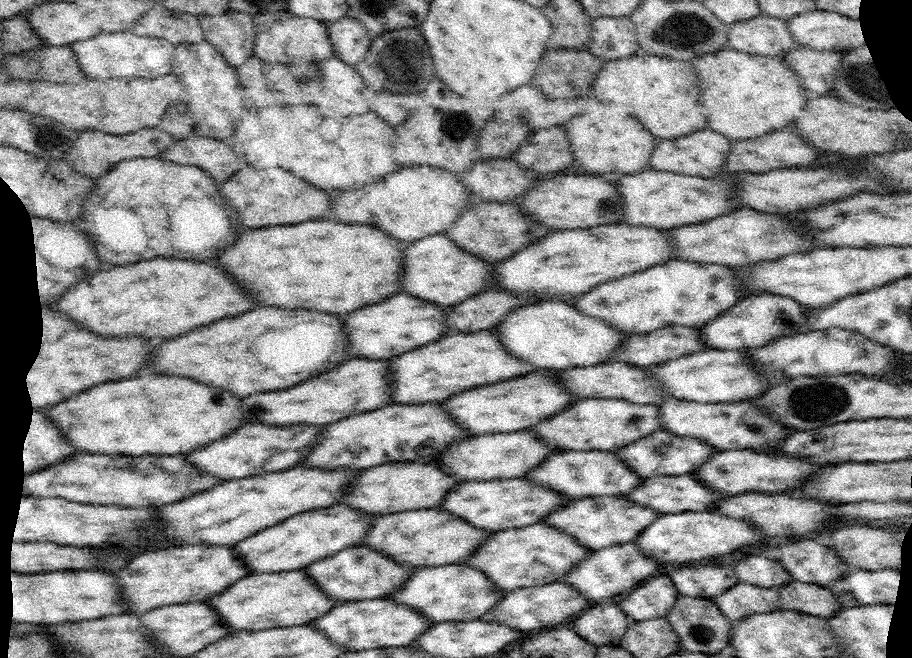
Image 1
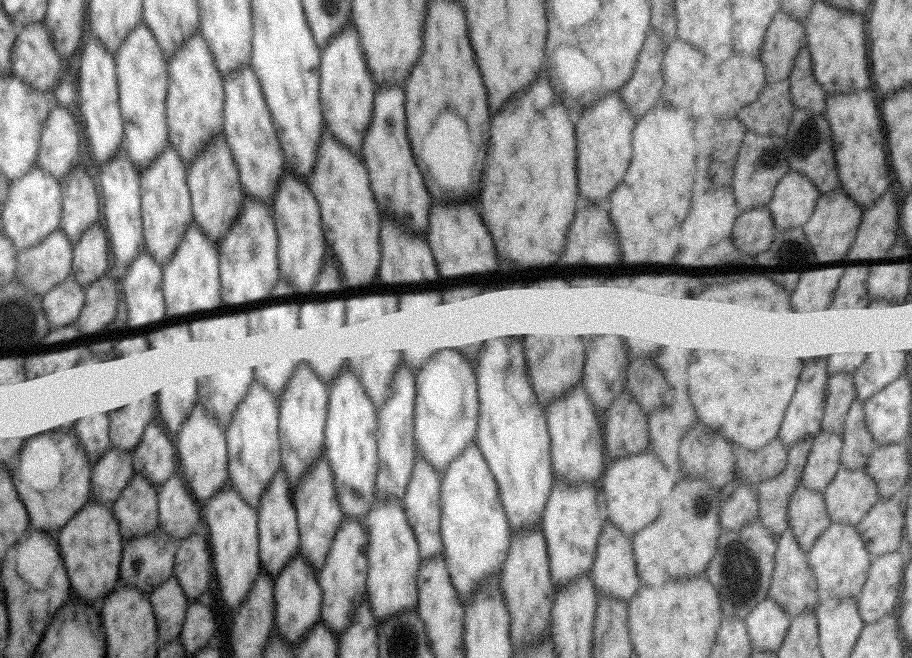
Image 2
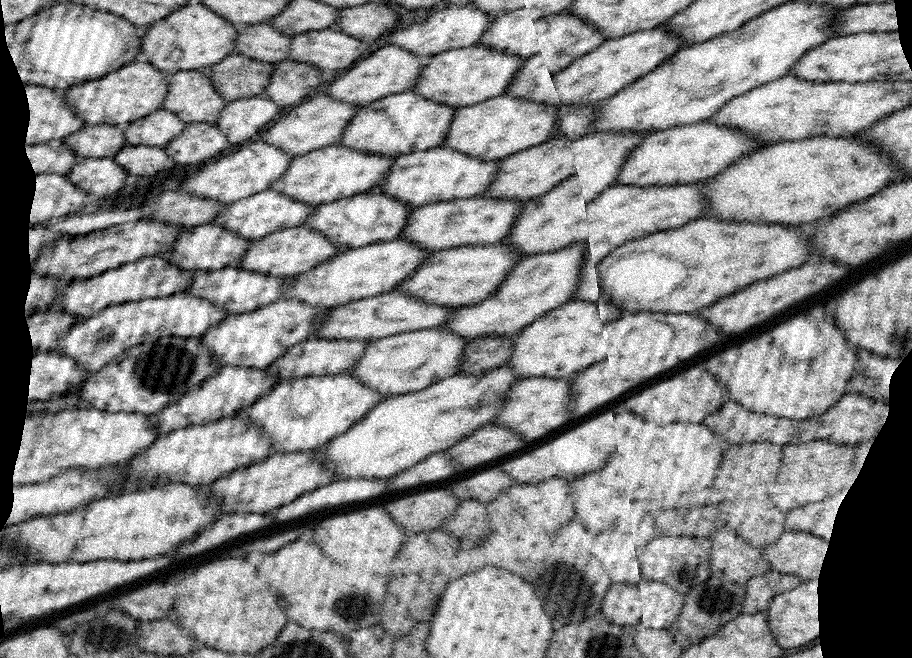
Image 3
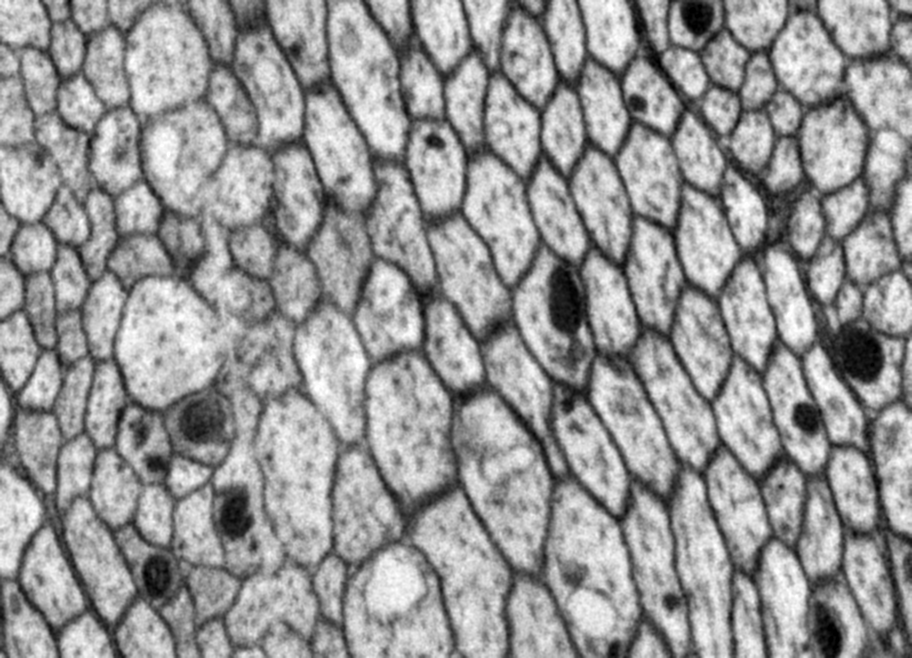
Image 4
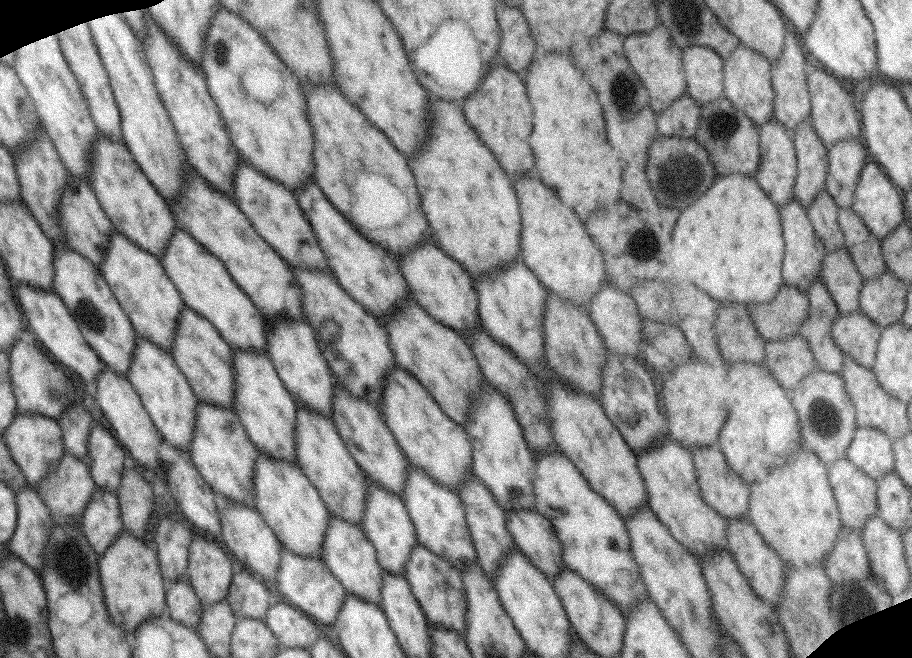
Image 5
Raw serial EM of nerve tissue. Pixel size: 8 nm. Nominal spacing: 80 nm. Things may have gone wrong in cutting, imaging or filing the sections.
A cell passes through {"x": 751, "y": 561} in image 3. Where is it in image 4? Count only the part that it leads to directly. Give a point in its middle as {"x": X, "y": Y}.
{"x": 212, "y": 589}

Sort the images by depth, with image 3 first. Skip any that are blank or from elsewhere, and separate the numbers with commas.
3, 2, 1, 5, 4

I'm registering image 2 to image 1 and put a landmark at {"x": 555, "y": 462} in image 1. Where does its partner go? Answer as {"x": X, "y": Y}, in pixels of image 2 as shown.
{"x": 315, "y": 414}

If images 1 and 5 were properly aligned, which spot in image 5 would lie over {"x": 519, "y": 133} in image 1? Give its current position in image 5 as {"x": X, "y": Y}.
{"x": 660, "y": 304}

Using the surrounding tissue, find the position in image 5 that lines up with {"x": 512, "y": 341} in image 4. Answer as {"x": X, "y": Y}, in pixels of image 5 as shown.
{"x": 399, "y": 330}

